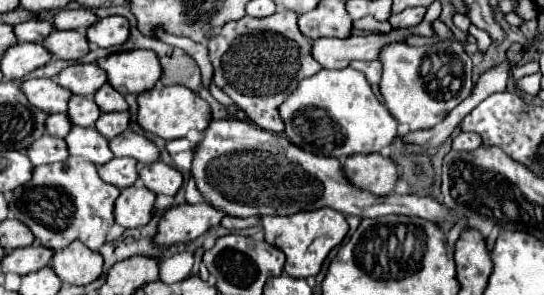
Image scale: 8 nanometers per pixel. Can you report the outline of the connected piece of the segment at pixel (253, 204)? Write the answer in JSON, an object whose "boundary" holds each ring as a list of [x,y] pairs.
{"boundary":[[[233,118],[233,120],[213,120],[207,130],[205,138],[197,146],[197,158],[191,166],[193,180],[197,182],[199,192],[219,210],[223,210],[229,216],[247,218],[247,216],[287,216],[297,214],[305,210],[317,210],[317,208],[333,208],[343,214],[353,214],[361,218],[377,218],[387,214],[403,214],[403,216],[419,216],[437,224],[443,224],[445,220],[455,216],[449,208],[445,208],[439,200],[431,196],[415,196],[415,194],[387,194],[387,196],[371,196],[369,192],[363,192],[361,188],[353,188],[353,184],[343,176],[341,162],[333,156],[315,156],[311,152],[303,152],[295,144],[291,144],[285,136],[267,132],[253,122]]]}

